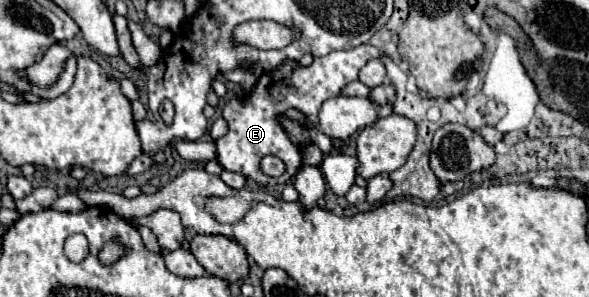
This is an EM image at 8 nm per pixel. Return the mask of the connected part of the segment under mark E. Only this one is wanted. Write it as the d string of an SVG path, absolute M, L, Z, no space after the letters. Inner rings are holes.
M362 44L352 50L330 52L328 56L314 58L310 66L300 66L298 62L284 62L276 72L260 76L258 84L254 86L248 98L244 98L242 102L240 98L234 98L224 106L222 116L228 122L228 134L216 140L216 158L222 164L222 168L252 178L262 186L286 184L288 180L292 180L292 176L296 176L296 172L302 168L302 154L300 148L288 140L276 116L292 106L304 112L310 124L316 124L316 116L322 102L338 96L348 82L354 82L358 78L358 70L374 58L380 58L380 52L372 44ZM266 154L274 154L286 164L286 172L280 178L266 178L266 174L262 174L260 160Z

